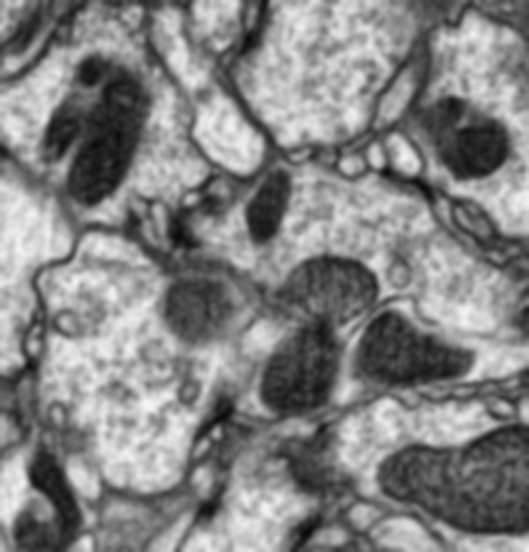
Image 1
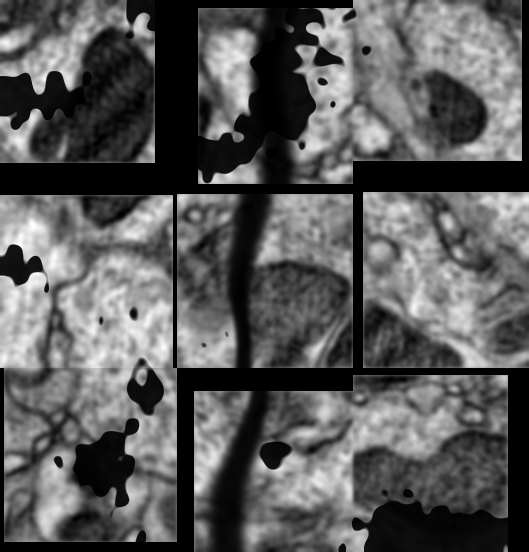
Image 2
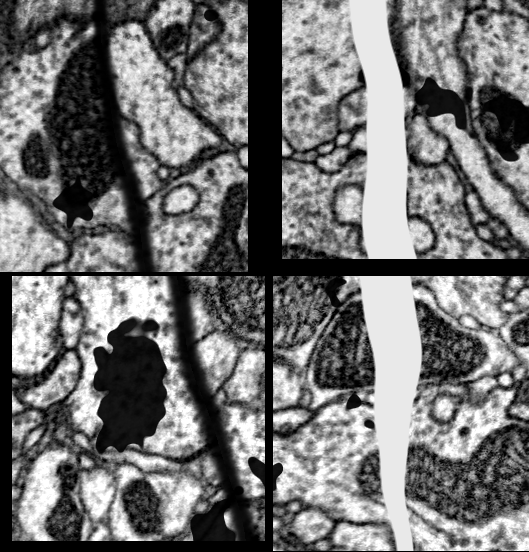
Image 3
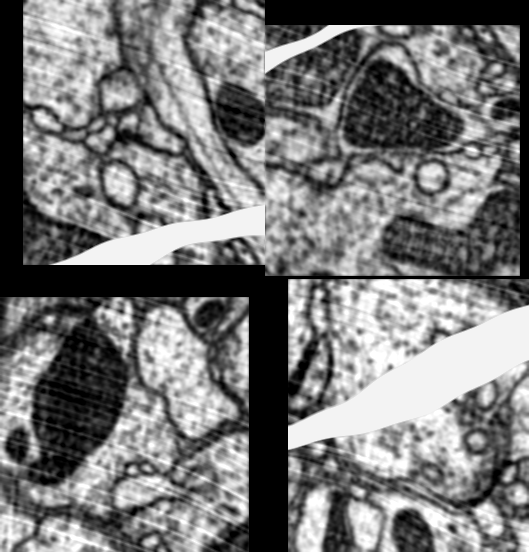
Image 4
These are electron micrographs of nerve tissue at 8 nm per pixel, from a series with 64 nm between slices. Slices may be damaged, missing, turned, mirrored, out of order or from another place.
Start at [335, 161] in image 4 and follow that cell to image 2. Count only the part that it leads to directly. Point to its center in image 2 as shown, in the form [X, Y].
[303, 438]

